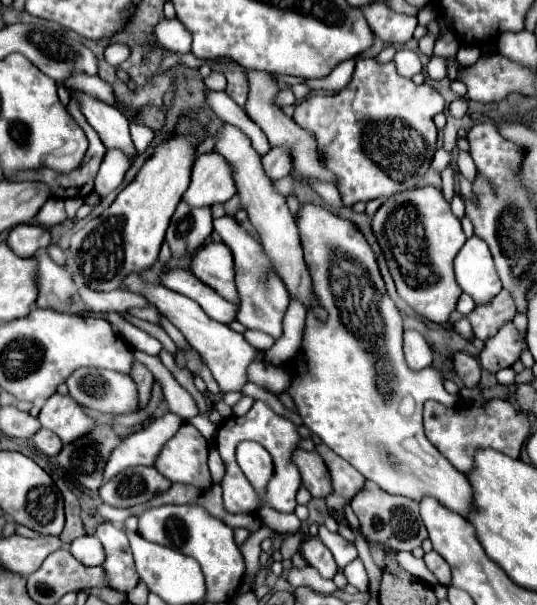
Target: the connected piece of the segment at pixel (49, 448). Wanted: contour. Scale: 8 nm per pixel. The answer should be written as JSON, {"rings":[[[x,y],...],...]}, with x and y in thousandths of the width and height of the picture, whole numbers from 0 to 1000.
{"rings":[[[74,707],[74,711],[63,717],[63,731],[67,731],[67,737],[71,737],[86,754],[104,754],[104,750],[115,744],[112,724],[108,724],[101,714],[86,711],[86,707]]]}

